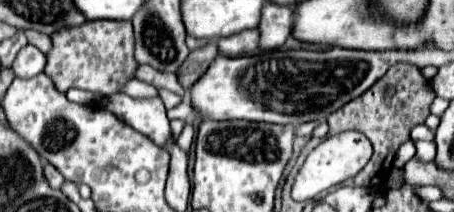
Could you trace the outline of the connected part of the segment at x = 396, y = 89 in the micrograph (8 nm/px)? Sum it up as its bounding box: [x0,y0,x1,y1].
[329,62,435,194]

